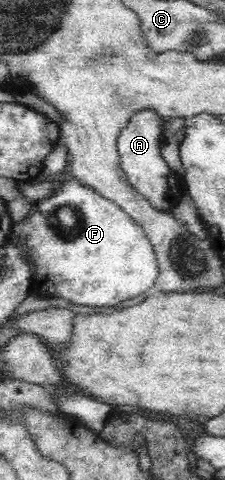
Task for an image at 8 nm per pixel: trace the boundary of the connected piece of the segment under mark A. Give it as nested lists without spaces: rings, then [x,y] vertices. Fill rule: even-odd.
[[[150,108],[136,112],[119,133],[117,150],[120,156],[120,167],[125,172],[127,182],[141,196],[144,196],[153,208],[164,211],[170,207],[165,200],[169,196],[169,178],[172,178],[174,173],[160,155],[161,138],[163,138],[162,119],[163,116],[159,116]]]

